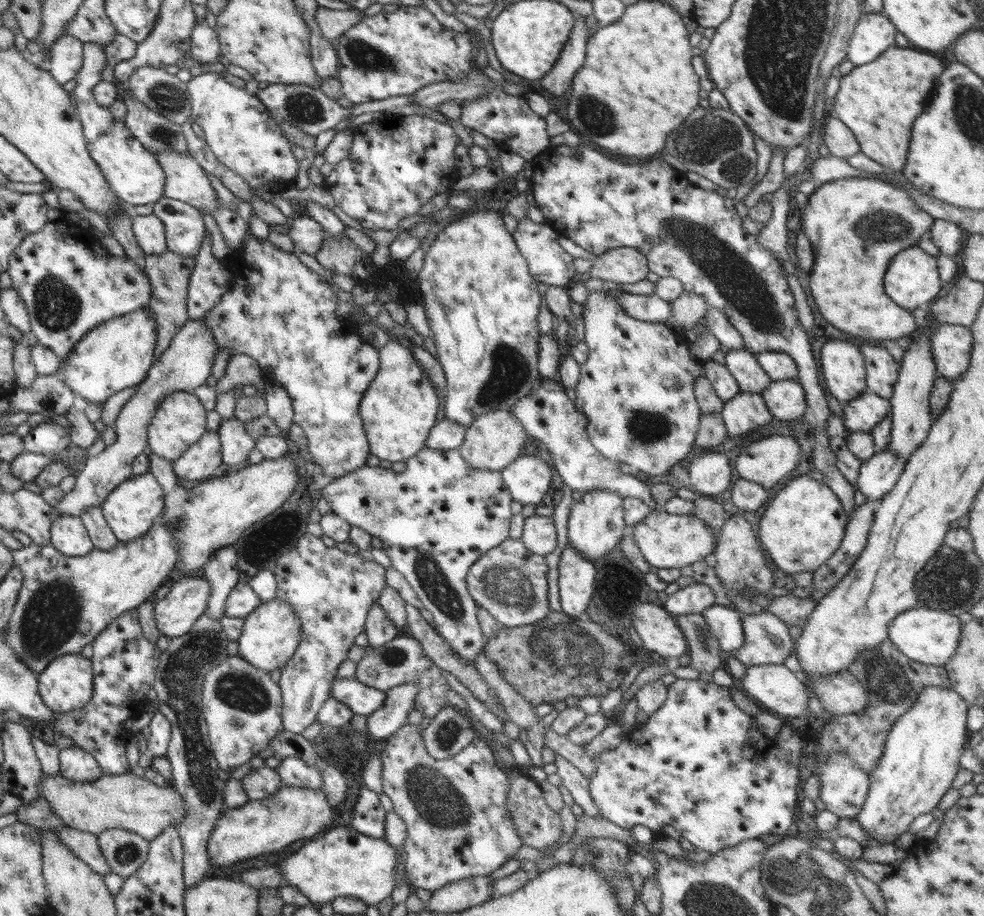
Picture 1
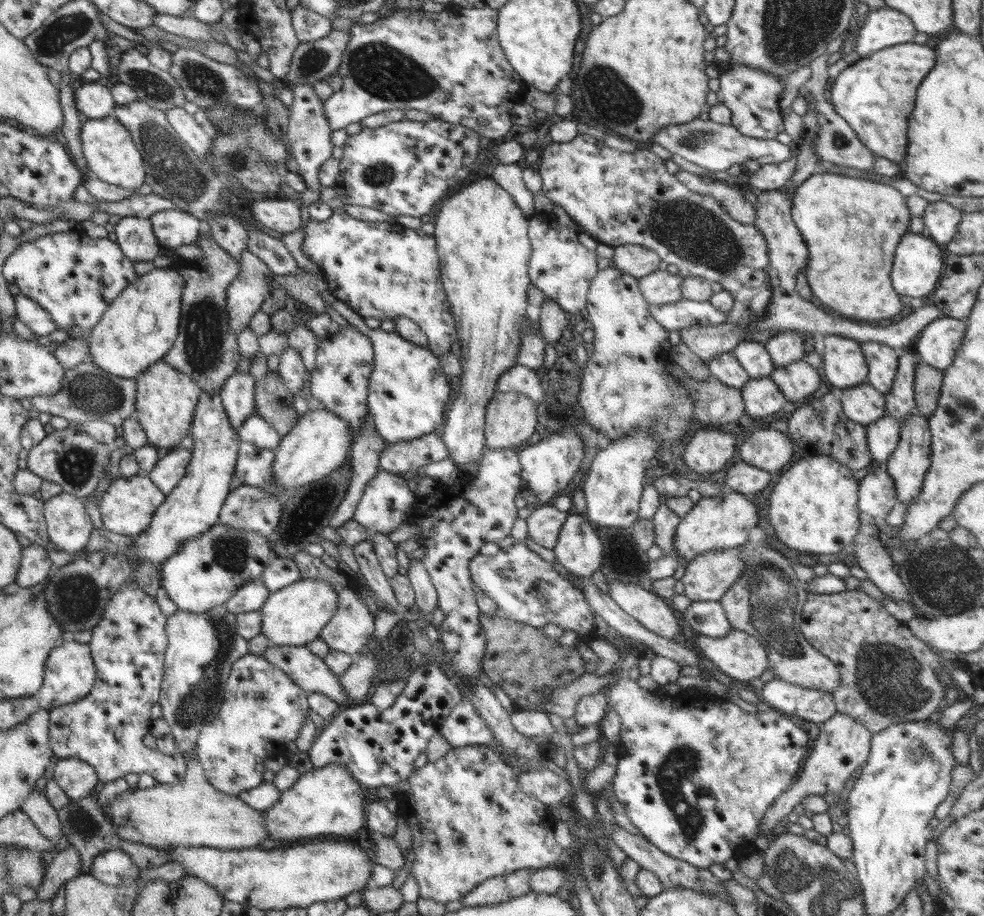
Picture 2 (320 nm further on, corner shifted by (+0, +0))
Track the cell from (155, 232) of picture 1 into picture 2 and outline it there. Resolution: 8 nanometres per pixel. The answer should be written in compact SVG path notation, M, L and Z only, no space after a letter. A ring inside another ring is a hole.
M122 217L115 224L116 245L126 258L146 262L159 259L160 247L148 218Z

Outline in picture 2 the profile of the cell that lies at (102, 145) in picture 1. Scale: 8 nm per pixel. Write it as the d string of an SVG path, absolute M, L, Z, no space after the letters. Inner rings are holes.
M108 117L83 120L80 131L81 147L88 172L104 182L136 190L145 182L144 159L133 143L130 131L116 118Z

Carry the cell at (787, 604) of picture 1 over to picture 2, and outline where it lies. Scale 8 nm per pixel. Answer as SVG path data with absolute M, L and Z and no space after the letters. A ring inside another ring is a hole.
M846 590L836 595L807 592L799 629L805 639L818 652L828 657L840 671L840 684L831 692L836 710L861 722L870 734L878 734L894 723L927 720L932 712L936 712L943 704L945 691L949 687L958 689L955 682L950 685L939 682L935 672L936 668L940 668L940 664L945 664L951 674L956 665L962 664L957 660L950 661L936 655L925 642L912 634L906 623L888 614L888 611L866 592Z

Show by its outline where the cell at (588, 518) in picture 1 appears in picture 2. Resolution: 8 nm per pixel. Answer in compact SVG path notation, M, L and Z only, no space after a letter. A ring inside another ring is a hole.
M634 429L624 438L611 442L607 449L596 453L582 488L587 504L584 518L592 523L595 529L631 528L639 520L645 472L658 451L658 446L648 431Z

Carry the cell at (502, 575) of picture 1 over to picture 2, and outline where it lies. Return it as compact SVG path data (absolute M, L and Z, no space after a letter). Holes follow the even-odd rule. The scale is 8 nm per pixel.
M510 535L496 542L484 543L468 566L473 585L492 598L500 613L510 620L536 628L557 624L564 631L574 630L582 634L584 640L597 637L594 614L582 591L562 578L552 563L528 549L524 541L519 542Z

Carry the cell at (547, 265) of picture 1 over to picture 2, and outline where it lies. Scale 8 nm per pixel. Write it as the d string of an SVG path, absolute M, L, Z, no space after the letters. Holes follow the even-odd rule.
M536 212L531 217L527 233L532 249L528 269L531 284L555 300L570 318L579 317L580 310L587 305L589 282L599 271L595 251L581 246L577 232L558 223L553 212Z

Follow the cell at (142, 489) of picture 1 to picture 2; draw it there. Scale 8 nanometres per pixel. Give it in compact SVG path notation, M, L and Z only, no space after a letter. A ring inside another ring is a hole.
M139 474L132 477L118 477L101 498L100 513L104 528L134 538L148 529L154 512L164 503L165 495L146 474Z

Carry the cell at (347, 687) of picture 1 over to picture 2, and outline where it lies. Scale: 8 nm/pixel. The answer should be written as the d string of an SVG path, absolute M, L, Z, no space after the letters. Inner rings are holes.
M267 646L263 657L275 667L283 670L302 690L307 693L325 694L341 707L347 706L344 687L323 658L317 657L304 646Z

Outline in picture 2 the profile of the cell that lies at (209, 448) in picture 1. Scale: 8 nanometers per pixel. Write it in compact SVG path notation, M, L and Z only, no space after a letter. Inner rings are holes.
M178 446L169 452L161 453L152 472L148 473L147 476L166 496L184 478L186 468L191 459L192 450Z

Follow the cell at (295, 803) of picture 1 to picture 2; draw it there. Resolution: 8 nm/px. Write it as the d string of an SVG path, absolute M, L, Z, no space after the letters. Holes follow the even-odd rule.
M342 765L313 767L281 793L272 808L263 811L265 827L269 838L274 840L331 834L353 838L364 824L365 801L362 785Z

